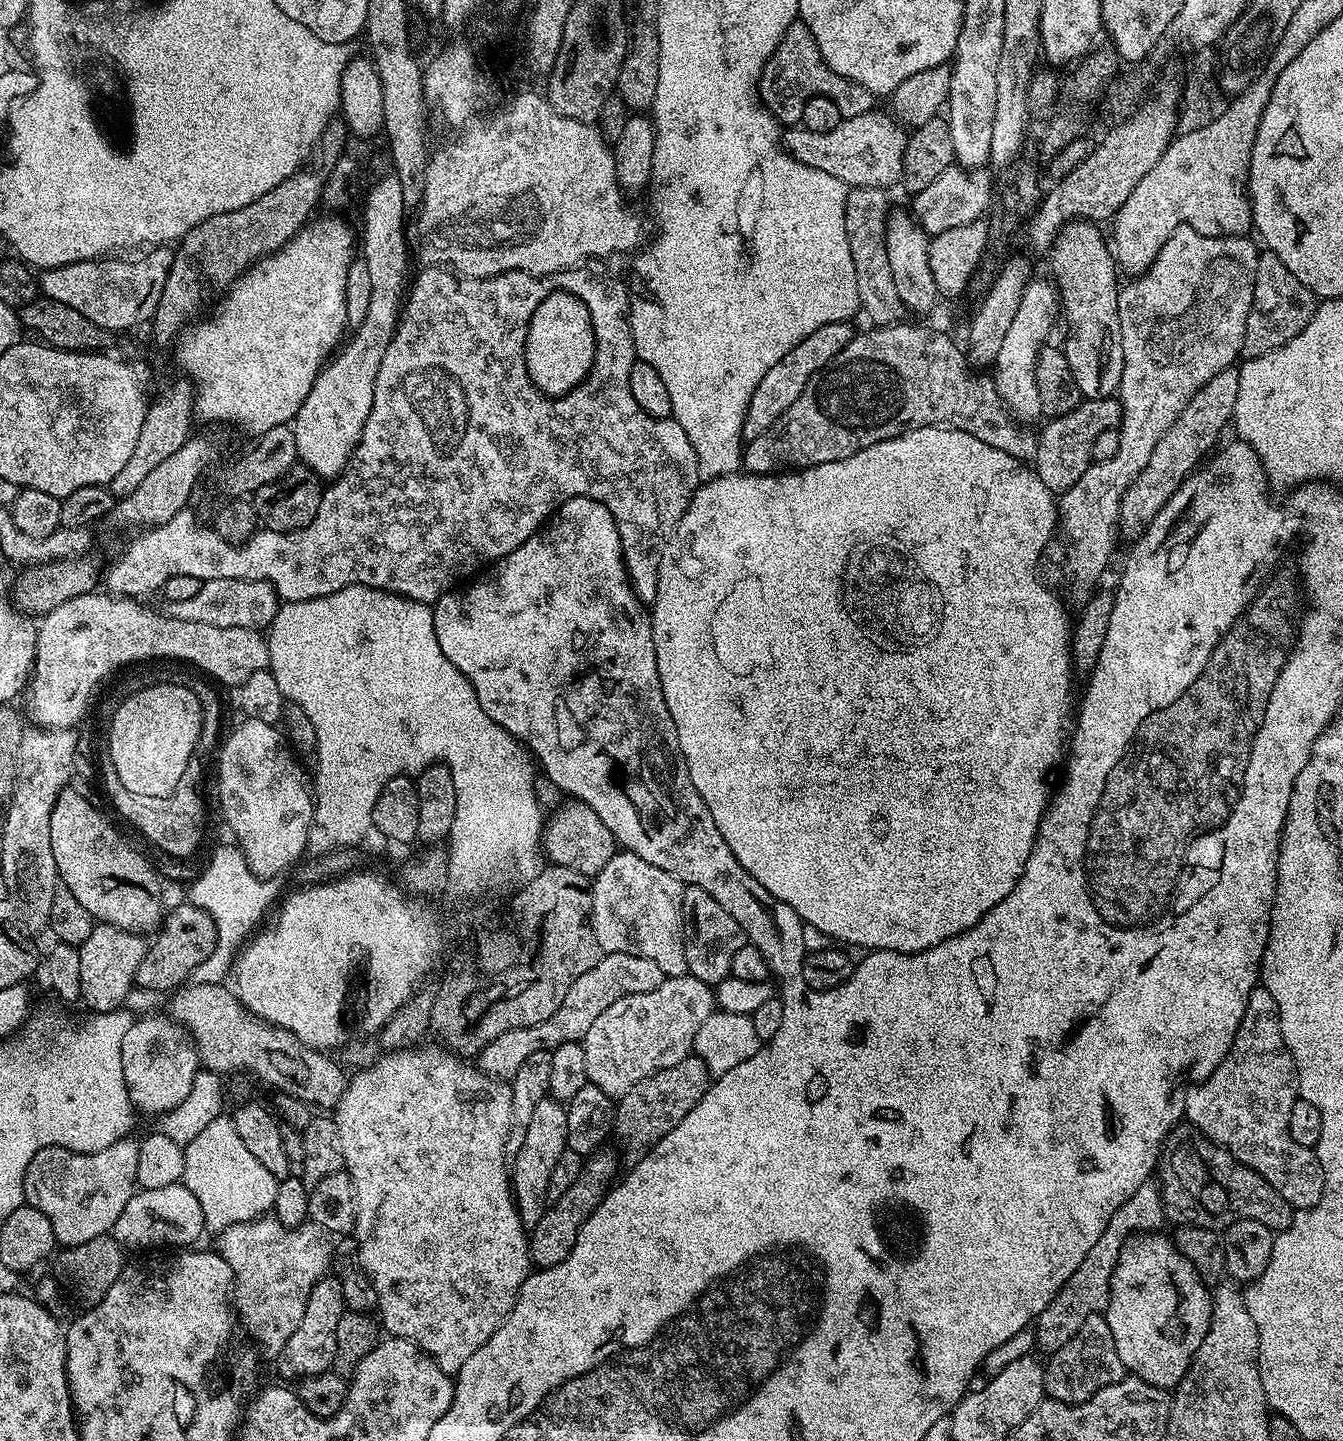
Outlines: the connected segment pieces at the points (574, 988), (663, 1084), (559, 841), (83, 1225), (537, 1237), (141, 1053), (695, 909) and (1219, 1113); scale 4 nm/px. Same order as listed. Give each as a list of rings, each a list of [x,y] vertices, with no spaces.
[[[621,952],[601,955],[598,966],[590,966],[586,974],[575,980],[566,992],[566,998],[562,998],[562,1006],[558,1006],[558,1010],[554,1010],[554,1014],[550,1014],[546,1022],[529,1028],[511,1028],[505,1032],[495,1033],[492,1040],[480,1051],[478,1067],[484,1075],[494,1080],[511,1081],[518,1066],[522,1066],[522,1062],[526,1062],[530,1054],[549,1051],[562,1046],[562,1042],[583,1041],[586,1030],[590,1030],[594,1018],[598,1018],[598,1014],[606,1010],[606,1006],[614,1006],[618,998],[658,990],[658,986],[665,978],[664,972],[658,970],[658,965],[650,962],[650,958]]]
[[[690,1054],[682,1062],[669,1068],[660,1068],[654,1074],[642,1078],[642,1082],[630,1086],[627,1094],[619,1097],[616,1104],[614,1125],[615,1139],[620,1139],[624,1147],[623,1163],[625,1160],[625,1165],[637,1164],[641,1156],[646,1155],[662,1138],[666,1138],[666,1134],[670,1134],[670,1130],[674,1130],[674,1126],[678,1126],[678,1122],[690,1114],[690,1110],[694,1110],[702,1094],[706,1094],[709,1083],[708,1067],[700,1061],[699,1056]]]
[[[575,798],[565,799],[553,812],[556,813],[547,817],[542,833],[543,855],[545,852],[553,865],[595,878],[602,866],[606,866],[606,862],[610,862],[610,858],[618,851],[616,840],[610,834],[606,822],[602,822],[602,818],[598,818],[590,806]]]
[[[132,1138],[119,1140],[106,1150],[98,1152],[72,1152],[58,1146],[38,1150],[24,1175],[24,1199],[27,1207],[36,1208],[46,1214],[46,1218],[50,1218],[56,1243],[65,1249],[80,1246],[92,1238],[109,1235],[118,1222],[118,1214],[126,1210],[126,1202],[130,1202],[132,1193],[137,1191],[139,1153],[140,1145],[136,1140],[132,1141]]]
[[[597,1151],[591,1158],[585,1159],[584,1169],[580,1172],[578,1182],[574,1182],[574,1186],[570,1186],[570,1190],[566,1190],[566,1194],[562,1194],[562,1198],[551,1201],[548,1207],[545,1208],[542,1218],[538,1222],[538,1226],[530,1229],[530,1235],[528,1236],[528,1254],[532,1257],[533,1265],[537,1269],[558,1266],[558,1262],[562,1262],[570,1254],[570,1250],[574,1250],[574,1242],[578,1238],[578,1234],[582,1230],[586,1218],[590,1218],[590,1214],[594,1214],[594,1210],[604,1201],[606,1193],[613,1187],[614,1181],[617,1179],[616,1160],[618,1164],[618,1156],[608,1151]]]
[[[141,1015],[126,1030],[126,1038],[122,1038],[122,1070],[135,1111],[159,1117],[187,1098],[201,1063],[191,1035],[167,1015],[156,1015]]]
[[[685,887],[684,949],[686,950],[686,966],[688,967],[687,975],[698,978],[709,986],[722,983],[730,976],[730,962],[734,959],[734,953],[742,950],[744,943],[746,943],[746,937],[742,926],[738,926],[738,922],[734,922],[734,918],[730,918],[730,914],[726,914],[726,910],[722,910],[722,906],[718,906],[718,902],[714,902],[714,898],[710,898],[710,894],[706,894],[706,890]]]
[[[1257,986],[1246,1002],[1246,1014],[1242,1014],[1242,1022],[1238,1026],[1238,1034],[1218,1070],[1210,1074],[1208,1080],[1193,1083],[1184,1094],[1184,1115],[1187,1123],[1193,1124],[1202,1134],[1209,1136],[1216,1144],[1222,1145],[1236,1159],[1254,1170],[1293,1209],[1313,1208],[1324,1193],[1324,1175],[1320,1169],[1320,1160],[1315,1151],[1306,1146],[1298,1146],[1294,1138],[1290,1138],[1290,1110],[1298,1099],[1298,1081],[1296,1064],[1292,1060],[1290,1050],[1282,1038],[1282,1022],[1278,1014],[1278,1002],[1270,998],[1263,986]]]

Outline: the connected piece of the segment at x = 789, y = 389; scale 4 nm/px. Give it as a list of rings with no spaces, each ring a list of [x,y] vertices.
[[[847,320],[818,326],[818,330],[814,330],[814,334],[802,338],[802,342],[798,342],[798,346],[787,349],[784,357],[778,362],[774,362],[774,366],[770,366],[770,370],[766,370],[762,382],[758,382],[758,386],[750,398],[748,413],[744,415],[743,439],[745,441],[758,438],[758,434],[762,434],[770,426],[774,426],[774,422],[780,420],[780,415],[786,410],[790,410],[790,406],[794,406],[794,401],[798,399],[798,394],[802,394],[808,379],[816,372],[824,371],[832,363],[833,358],[854,339],[852,326]]]

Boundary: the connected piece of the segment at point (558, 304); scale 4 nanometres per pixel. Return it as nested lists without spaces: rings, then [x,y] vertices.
[[[551,292],[534,310],[528,323],[528,333],[524,343],[524,361],[528,367],[528,376],[539,392],[549,398],[565,396],[577,388],[588,377],[588,372],[596,363],[596,336],[592,333],[592,319],[586,306],[577,296],[569,292]]]

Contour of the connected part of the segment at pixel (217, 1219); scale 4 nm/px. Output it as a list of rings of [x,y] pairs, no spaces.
[[[221,1114],[194,1142],[183,1145],[184,1179],[183,1184],[198,1198],[202,1206],[204,1227],[209,1233],[222,1234],[230,1226],[245,1224],[247,1220],[257,1219],[271,1213],[275,1206],[278,1181],[258,1162],[238,1136],[233,1121]]]

